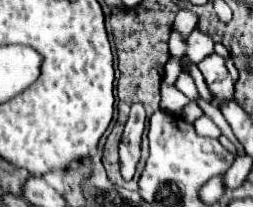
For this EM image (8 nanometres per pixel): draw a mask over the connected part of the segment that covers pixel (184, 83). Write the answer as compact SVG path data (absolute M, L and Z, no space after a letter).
M181 73L181 75L179 75L179 79L177 79L177 83L175 83L175 87L177 87L181 93L185 93L191 101L197 101L197 99L199 99L199 91L197 91L195 81L193 81L193 77L191 77L191 75Z

